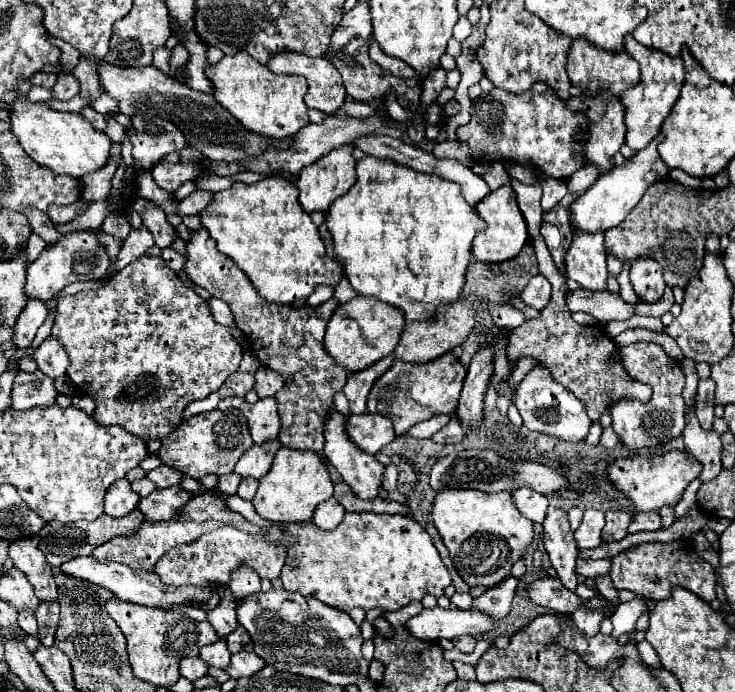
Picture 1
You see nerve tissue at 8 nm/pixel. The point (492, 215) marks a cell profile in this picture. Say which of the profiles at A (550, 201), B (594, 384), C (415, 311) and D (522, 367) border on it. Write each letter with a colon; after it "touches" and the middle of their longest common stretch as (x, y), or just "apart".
A: apart
B: touches (521, 211)
C: touches (480, 231)
D: apart

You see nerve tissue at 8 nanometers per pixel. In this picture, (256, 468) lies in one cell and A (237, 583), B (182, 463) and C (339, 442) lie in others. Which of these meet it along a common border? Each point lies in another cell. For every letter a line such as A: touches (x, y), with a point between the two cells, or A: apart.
A: apart
B: touches (241, 456)
C: apart

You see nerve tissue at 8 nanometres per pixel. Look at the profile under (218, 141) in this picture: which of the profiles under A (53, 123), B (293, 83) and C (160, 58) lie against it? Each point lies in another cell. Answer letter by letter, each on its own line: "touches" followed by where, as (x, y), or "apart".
A: apart
B: touches (241, 124)
C: touches (159, 69)

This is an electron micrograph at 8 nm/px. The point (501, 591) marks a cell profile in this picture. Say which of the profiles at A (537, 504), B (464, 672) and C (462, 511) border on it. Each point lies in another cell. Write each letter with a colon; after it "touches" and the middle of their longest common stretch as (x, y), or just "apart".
A: apart
B: apart
C: touches (499, 582)

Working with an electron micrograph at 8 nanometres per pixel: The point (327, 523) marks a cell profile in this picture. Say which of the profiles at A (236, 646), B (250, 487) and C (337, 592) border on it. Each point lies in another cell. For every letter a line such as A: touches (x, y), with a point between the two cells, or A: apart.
A: apart
B: apart
C: touches (326, 529)

